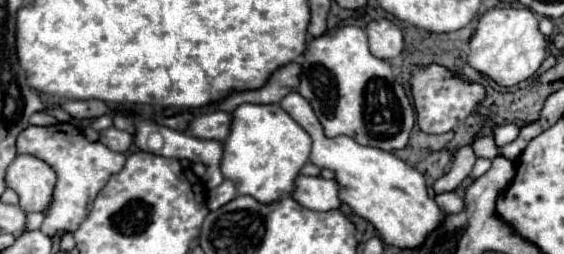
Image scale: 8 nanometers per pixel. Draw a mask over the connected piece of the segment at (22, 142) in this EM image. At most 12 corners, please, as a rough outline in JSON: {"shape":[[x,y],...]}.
{"shape":[[27,126],[17,152],[57,174],[47,236],[75,232],[125,166],[77,126]]}

